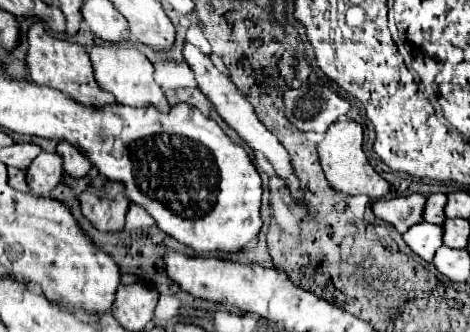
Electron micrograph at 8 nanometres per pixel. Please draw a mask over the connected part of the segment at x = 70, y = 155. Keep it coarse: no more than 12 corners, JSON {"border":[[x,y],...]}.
{"border":[[58,141],[56,153],[64,171],[84,177],[90,169],[88,157],[68,141]]}

